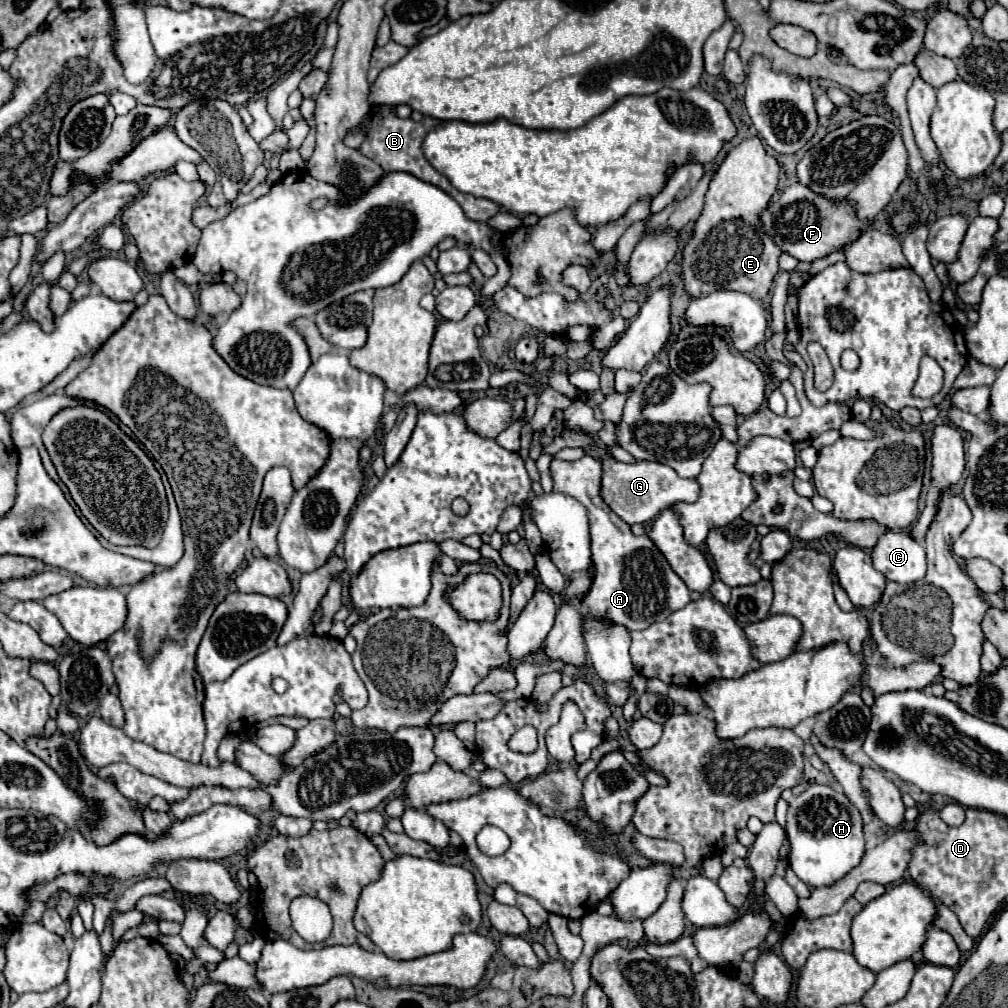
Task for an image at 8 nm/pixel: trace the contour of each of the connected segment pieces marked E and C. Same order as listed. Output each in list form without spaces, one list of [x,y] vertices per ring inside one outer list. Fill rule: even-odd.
[[[748,138],[728,152],[728,156],[718,166],[710,180],[708,192],[704,196],[704,208],[694,224],[694,232],[686,246],[682,248],[682,280],[686,294],[690,298],[702,298],[716,290],[738,290],[752,296],[754,300],[764,300],[774,276],[778,274],[778,256],[782,250],[764,234],[760,214],[768,206],[772,194],[776,192],[780,166],[776,158],[768,156],[760,138]]]
[[[886,530],[870,550],[872,564],[888,580],[914,584],[926,574],[926,552],[904,530]]]

